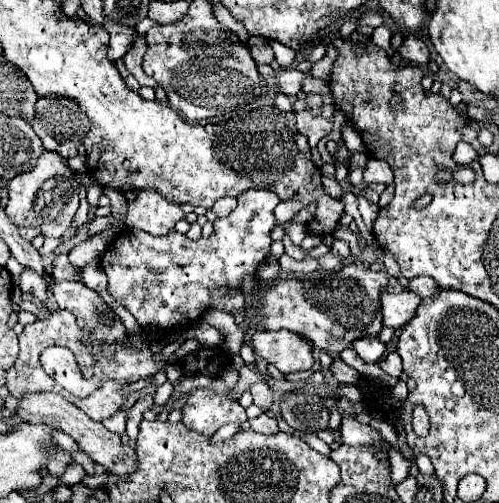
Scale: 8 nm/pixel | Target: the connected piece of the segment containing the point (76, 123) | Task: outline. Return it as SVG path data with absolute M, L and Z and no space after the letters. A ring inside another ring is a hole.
M48 95L36 103L36 115L30 121L46 149L62 153L66 159L78 155L78 145L90 131L90 119L70 97Z

